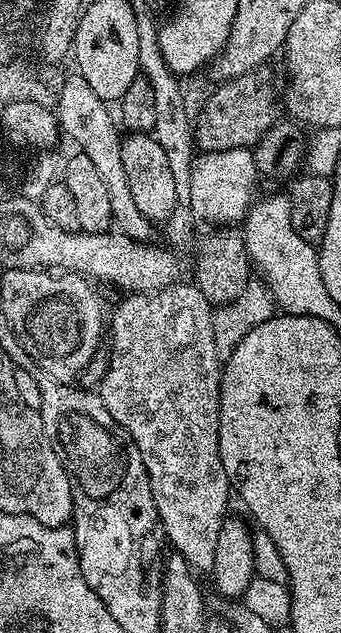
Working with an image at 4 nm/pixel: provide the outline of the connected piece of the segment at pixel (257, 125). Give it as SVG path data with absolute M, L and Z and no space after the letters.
M260 67L231 81L222 82L203 105L193 132L198 148L204 153L229 151L231 148L251 149L280 117L280 94L279 97L275 94L270 71L267 67Z

